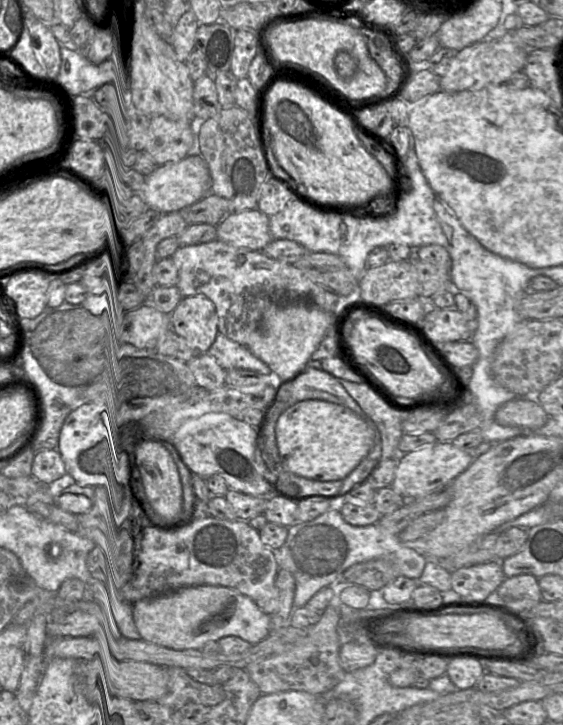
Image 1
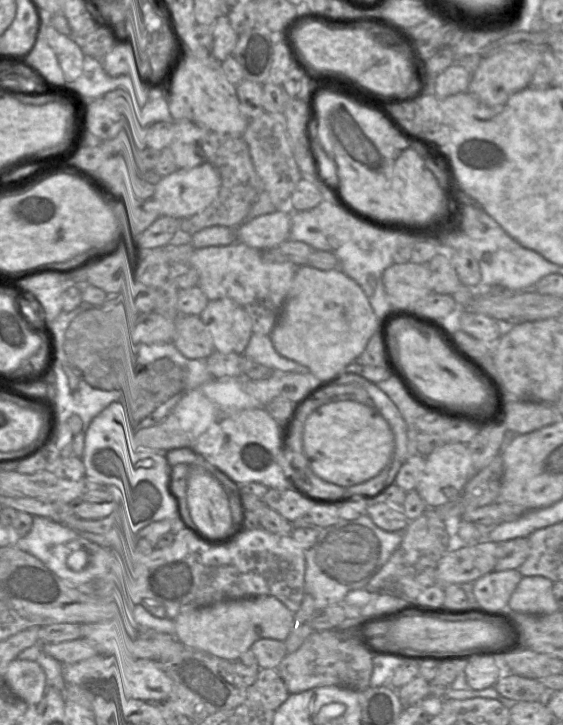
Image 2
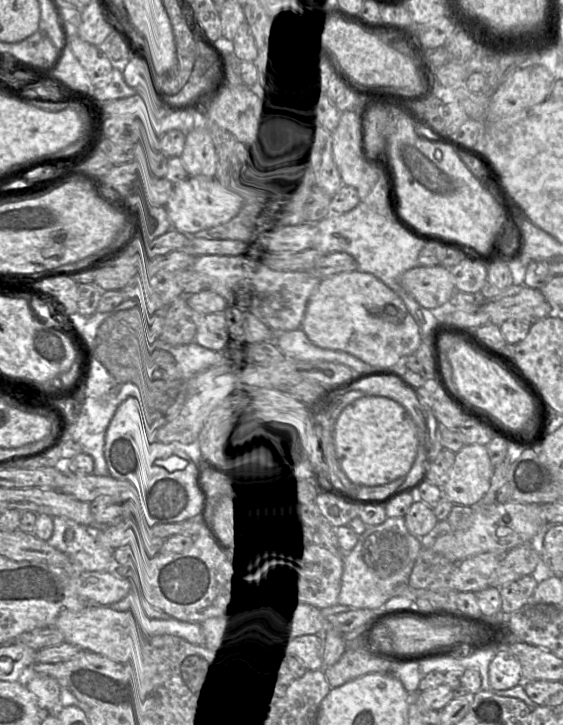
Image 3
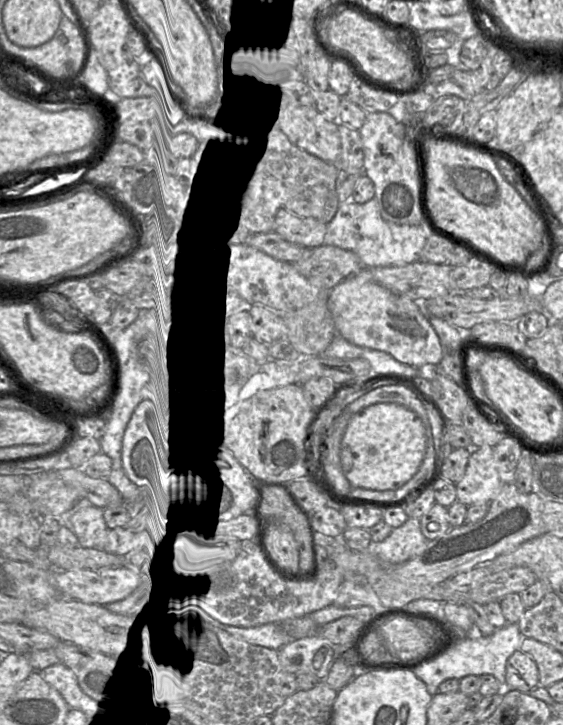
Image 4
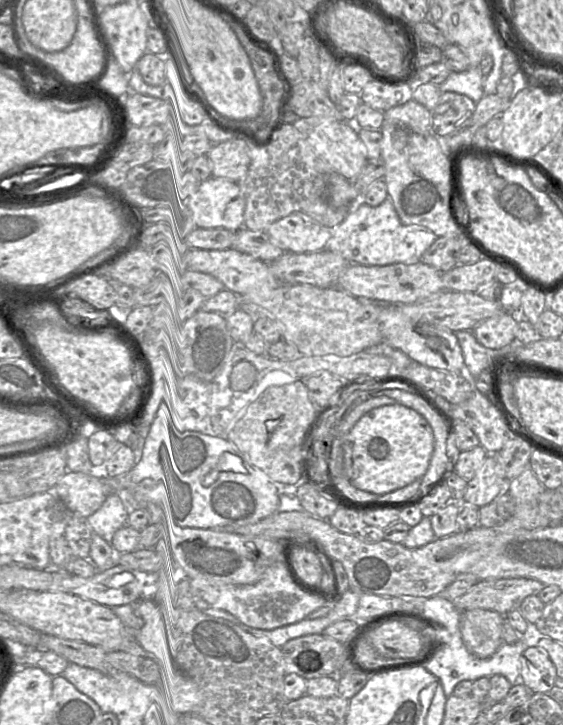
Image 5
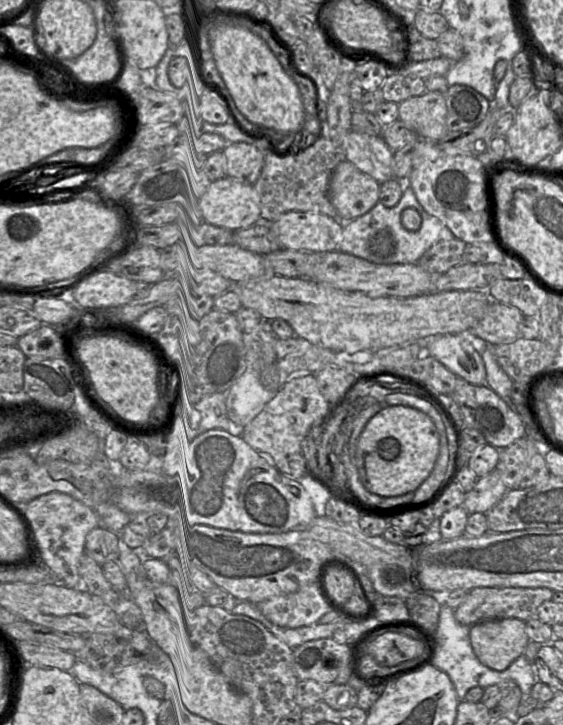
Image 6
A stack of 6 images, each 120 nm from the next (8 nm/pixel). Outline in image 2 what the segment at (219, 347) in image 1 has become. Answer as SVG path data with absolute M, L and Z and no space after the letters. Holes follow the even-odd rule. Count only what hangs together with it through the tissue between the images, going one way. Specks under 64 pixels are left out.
M253 334L243 354L274 371L286 373L308 372L304 366L281 356L274 348L270 335Z

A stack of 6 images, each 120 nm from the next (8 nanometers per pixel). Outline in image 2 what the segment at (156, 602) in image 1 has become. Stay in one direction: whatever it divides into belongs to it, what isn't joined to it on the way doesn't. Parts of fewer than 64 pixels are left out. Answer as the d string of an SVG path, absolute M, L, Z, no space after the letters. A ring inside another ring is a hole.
M258 596L204 606L181 613L172 621L175 627L174 636L185 646L226 659L238 659L241 654L249 652L257 640L284 641L293 628L294 616L295 612L275 597Z

